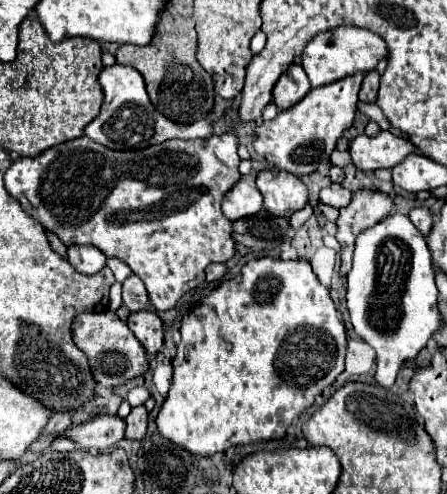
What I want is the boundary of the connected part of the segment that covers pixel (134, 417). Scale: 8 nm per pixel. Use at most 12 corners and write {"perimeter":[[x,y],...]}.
{"perimeter":[[133,407],[125,439],[141,439],[147,431],[147,409]]}

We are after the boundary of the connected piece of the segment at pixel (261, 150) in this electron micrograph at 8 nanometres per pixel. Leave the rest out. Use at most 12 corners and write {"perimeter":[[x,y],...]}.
{"perimeter":[[365,73],[263,121],[255,151],[297,177],[353,125]]}

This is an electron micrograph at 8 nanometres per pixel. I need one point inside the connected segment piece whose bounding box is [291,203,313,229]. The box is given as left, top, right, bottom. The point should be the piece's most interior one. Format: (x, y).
(299, 217)

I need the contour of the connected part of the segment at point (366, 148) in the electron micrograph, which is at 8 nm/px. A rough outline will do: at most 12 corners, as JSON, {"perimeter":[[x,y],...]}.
{"perimeter":[[381,131],[351,141],[357,169],[393,169],[413,143]]}

